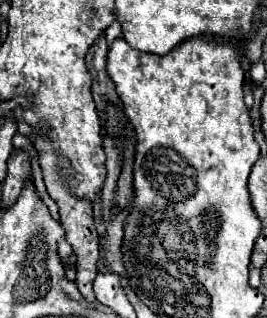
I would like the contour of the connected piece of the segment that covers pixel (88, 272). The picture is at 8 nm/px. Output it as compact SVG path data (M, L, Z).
M19 121L19 133L29 137L33 141L33 145L37 147L39 155L41 155L41 171L43 171L43 179L45 179L45 185L47 185L47 193L53 197L53 201L59 207L61 225L67 233L65 239L69 241L69 245L73 247L73 251L77 255L75 285L87 301L97 301L95 293L93 293L93 279L97 275L95 263L97 263L97 257L99 257L99 235L97 235L95 225L93 225L91 201L85 201L83 197L73 197L73 193L69 193L69 185L61 185L61 177L57 177L57 153L53 153L53 147L49 145L49 137L45 137L43 133L33 133L33 129L29 129L29 125L25 125L25 121Z

